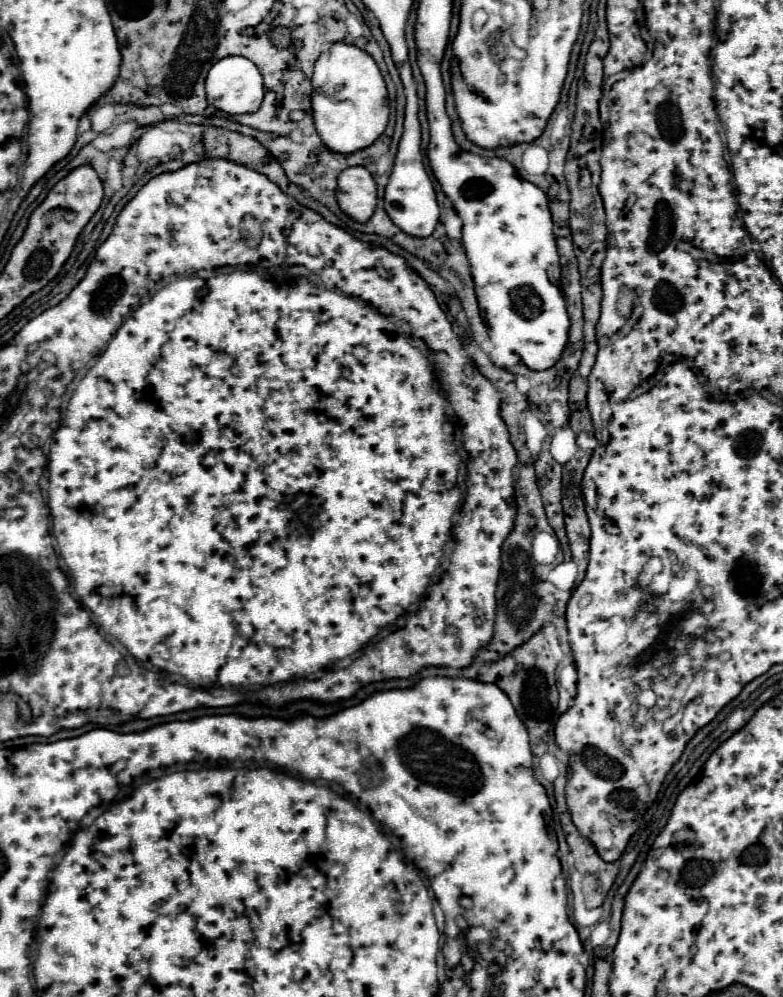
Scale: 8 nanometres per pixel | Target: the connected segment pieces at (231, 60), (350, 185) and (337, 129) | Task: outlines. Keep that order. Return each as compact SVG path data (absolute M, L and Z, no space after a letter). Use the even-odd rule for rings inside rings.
M224 57L218 63L214 63L206 77L206 97L208 103L216 109L228 113L228 115L246 115L256 113L260 109L262 97L264 97L264 85L262 75L256 69L256 65L244 57Z
M348 167L338 177L336 199L340 209L354 221L366 223L376 207L376 183L364 167Z
M332 43L316 61L312 77L312 113L322 143L340 155L370 147L388 123L388 93L374 59L348 43Z

